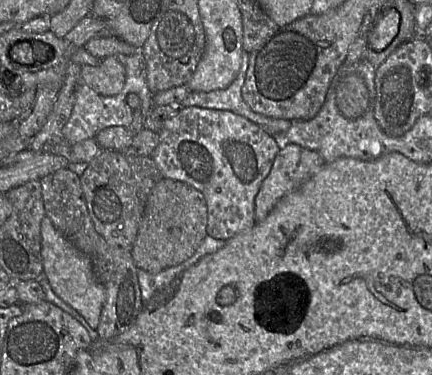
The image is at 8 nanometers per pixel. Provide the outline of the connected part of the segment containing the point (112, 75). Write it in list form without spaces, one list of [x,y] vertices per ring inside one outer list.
[[[107,56],[96,66],[82,65],[80,80],[102,96],[115,96],[124,87],[125,67],[117,56]]]

